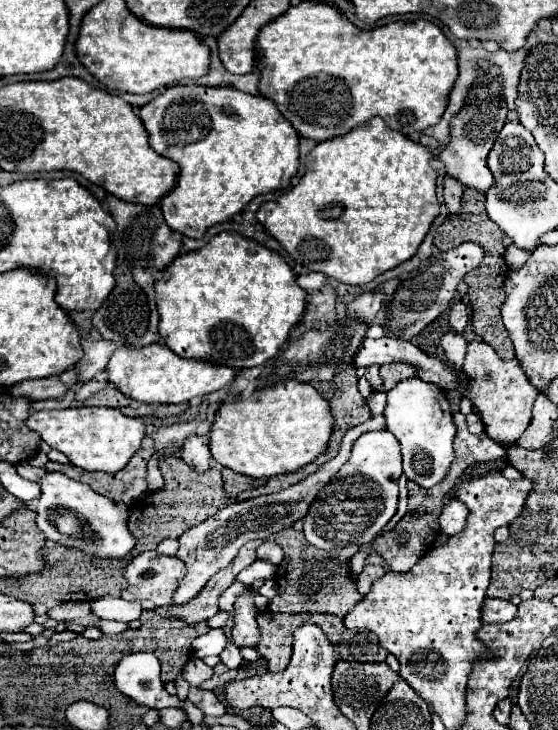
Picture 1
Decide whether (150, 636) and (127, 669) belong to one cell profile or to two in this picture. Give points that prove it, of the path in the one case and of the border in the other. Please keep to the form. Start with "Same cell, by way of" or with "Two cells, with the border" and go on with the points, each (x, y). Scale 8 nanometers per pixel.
Two cells, with the border (124, 655), (130, 655), (133, 653), (140, 652), (154, 653), (158, 660), (160, 661), (160, 664), (162, 665), (161, 677), (164, 680)

